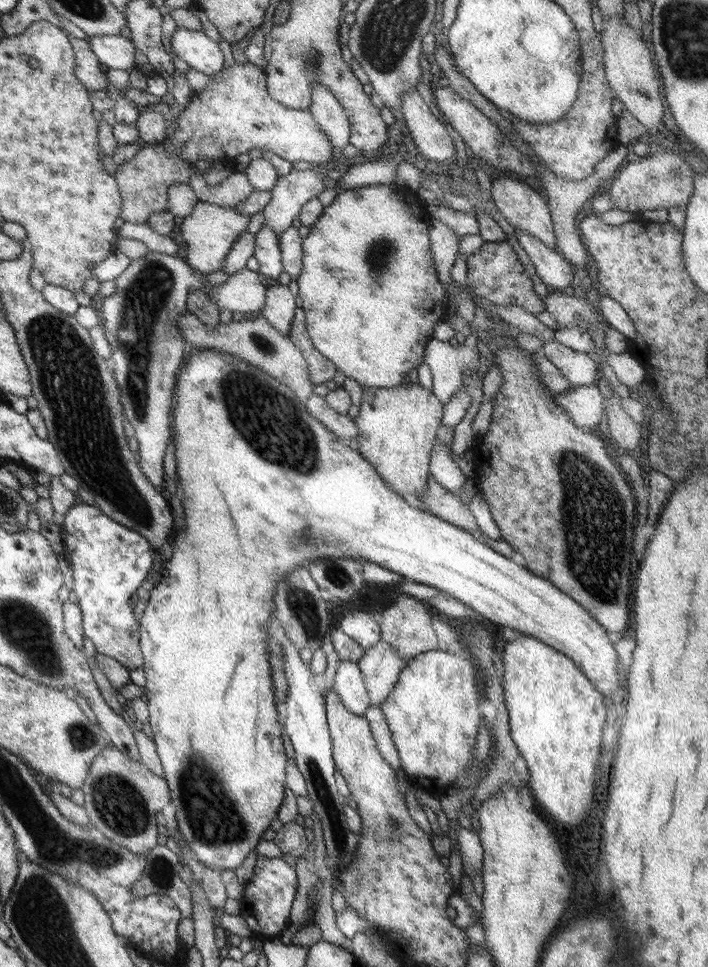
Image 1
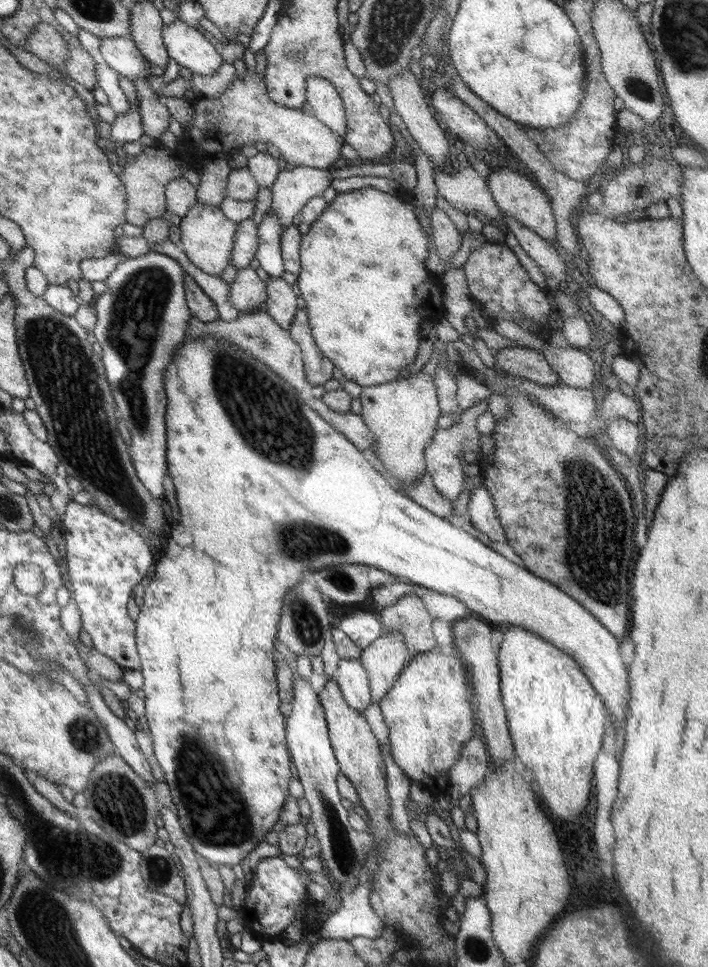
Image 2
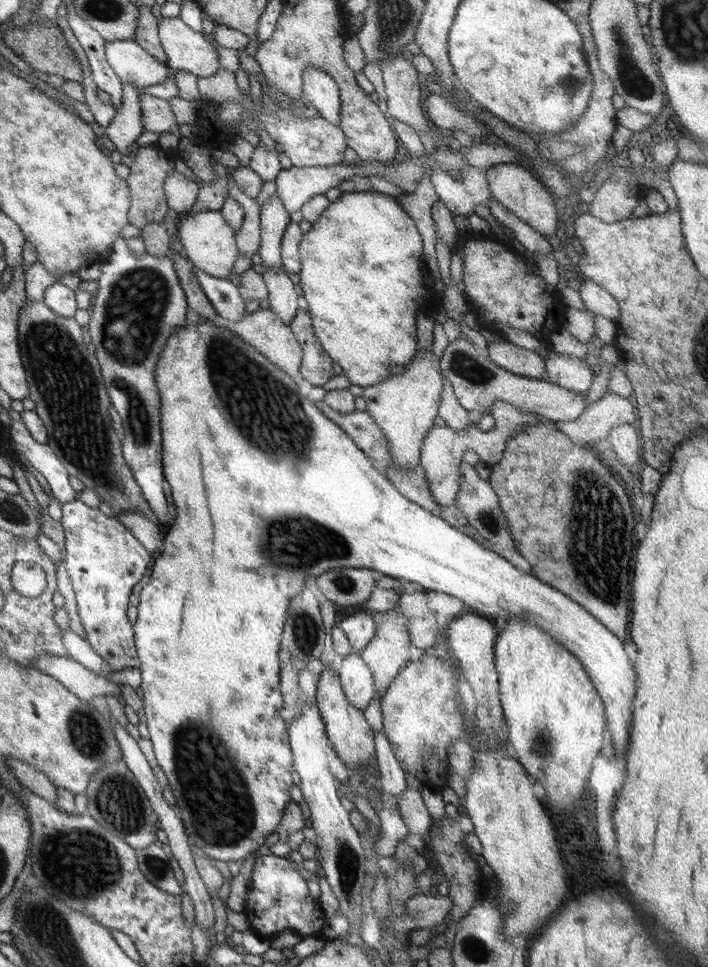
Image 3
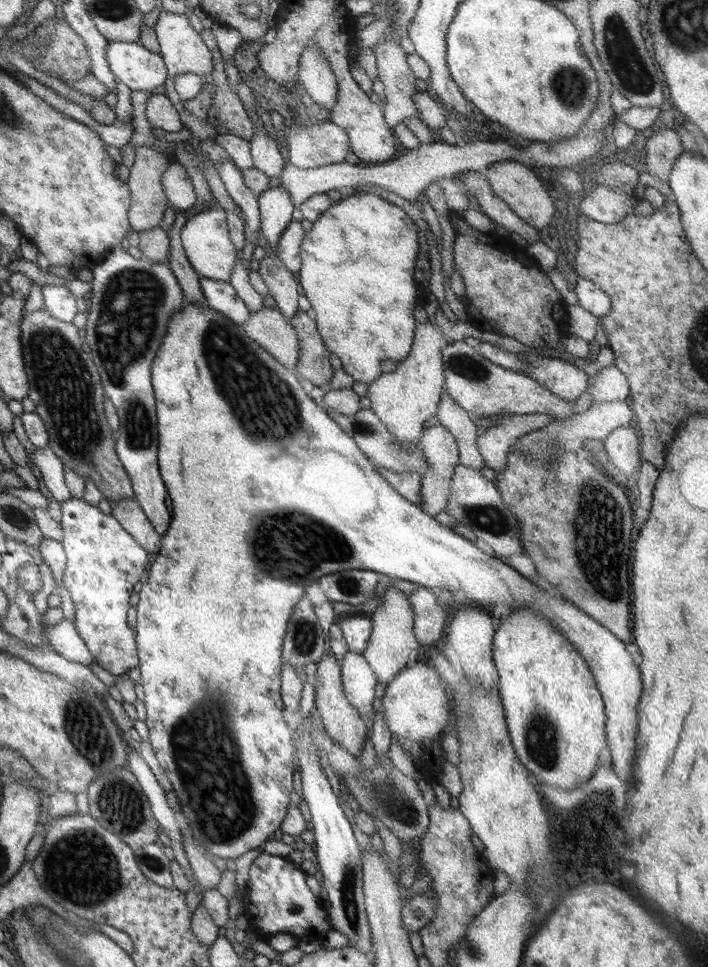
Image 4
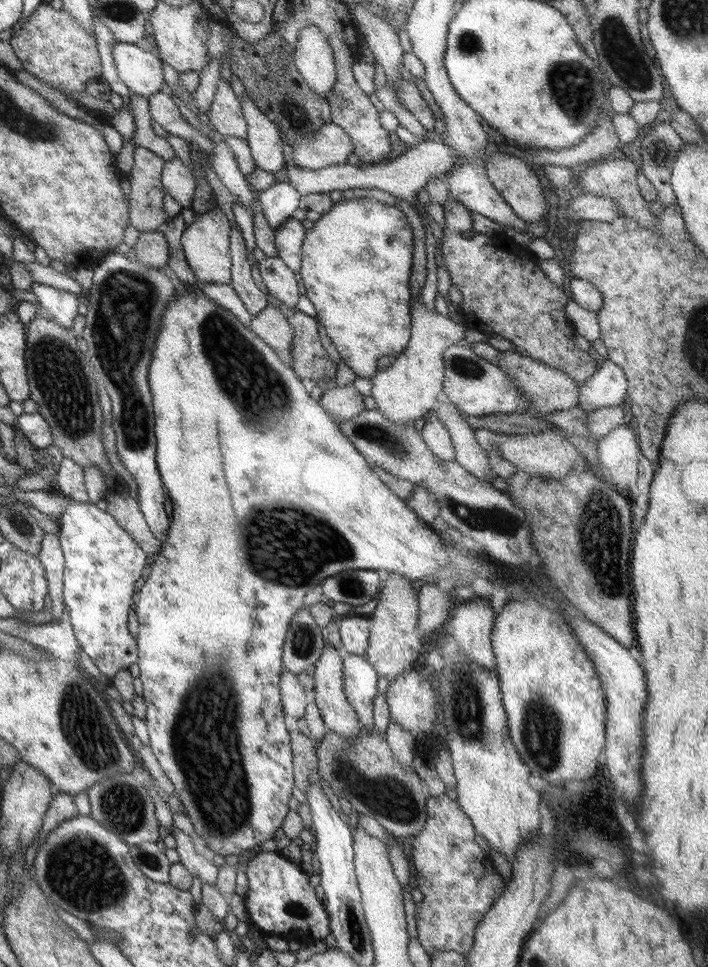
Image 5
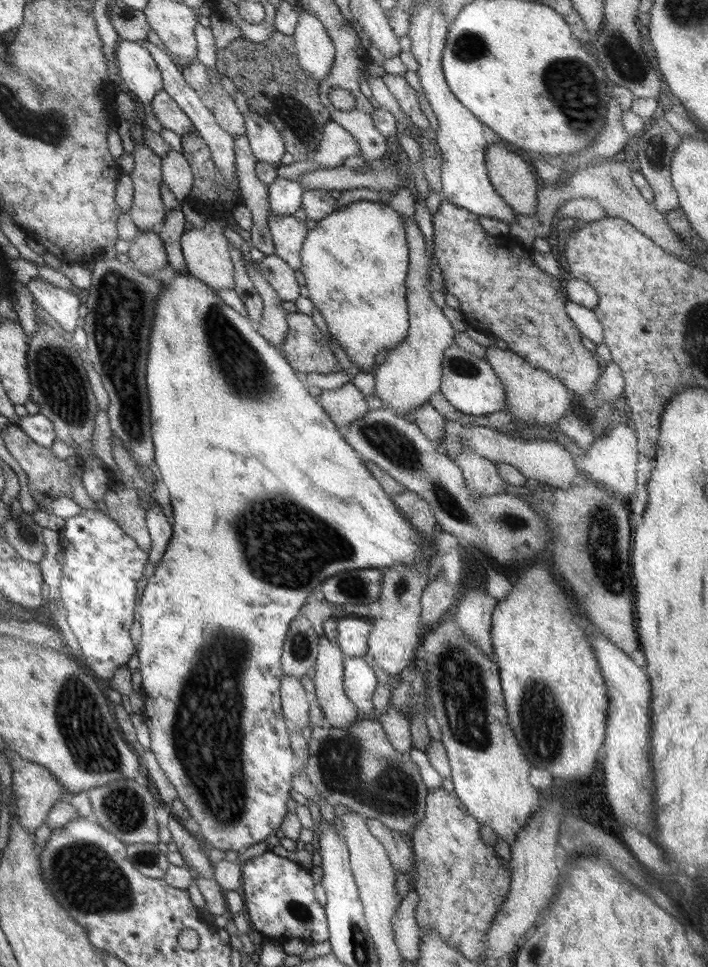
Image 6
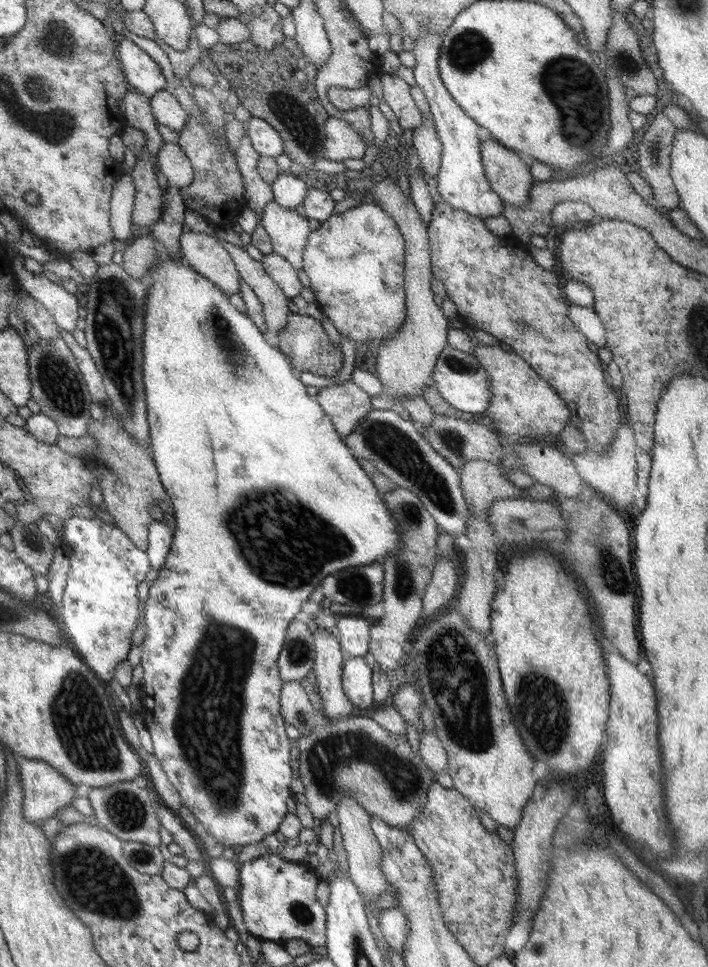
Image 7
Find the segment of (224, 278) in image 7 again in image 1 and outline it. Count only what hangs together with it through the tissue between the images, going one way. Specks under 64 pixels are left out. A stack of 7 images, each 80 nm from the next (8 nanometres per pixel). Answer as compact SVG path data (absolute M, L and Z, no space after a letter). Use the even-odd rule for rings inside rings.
M198 202L192 208L192 214L181 222L179 232L181 242L185 245L185 263L201 274L211 274L221 270L231 245L239 238L241 232L245 232L249 219L239 215L232 208Z

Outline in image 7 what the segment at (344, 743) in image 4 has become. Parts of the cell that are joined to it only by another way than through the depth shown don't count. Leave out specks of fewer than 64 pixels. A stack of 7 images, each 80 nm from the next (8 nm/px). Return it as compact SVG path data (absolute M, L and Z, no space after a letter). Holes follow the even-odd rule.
M325 629L312 632L314 640L314 657L312 672L314 674L323 715L336 722L338 718L351 716L353 706L343 693L341 678L342 664L345 659L335 633Z

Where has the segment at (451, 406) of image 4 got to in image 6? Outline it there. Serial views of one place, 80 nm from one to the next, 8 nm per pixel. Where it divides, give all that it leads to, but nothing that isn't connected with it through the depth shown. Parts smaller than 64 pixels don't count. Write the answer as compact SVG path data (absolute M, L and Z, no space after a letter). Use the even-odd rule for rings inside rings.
M462 448L459 454L451 456L452 460L461 471L465 486L470 492L475 492L479 497L504 493L506 482L499 478L498 470L494 463L482 456Z

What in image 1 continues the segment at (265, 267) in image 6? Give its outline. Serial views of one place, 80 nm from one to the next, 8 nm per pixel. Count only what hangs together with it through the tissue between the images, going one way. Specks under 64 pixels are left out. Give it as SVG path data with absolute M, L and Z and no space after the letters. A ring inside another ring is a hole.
M277 284L266 288L264 305L259 314L263 315L279 334L288 336L295 309L295 298L289 292L288 286Z

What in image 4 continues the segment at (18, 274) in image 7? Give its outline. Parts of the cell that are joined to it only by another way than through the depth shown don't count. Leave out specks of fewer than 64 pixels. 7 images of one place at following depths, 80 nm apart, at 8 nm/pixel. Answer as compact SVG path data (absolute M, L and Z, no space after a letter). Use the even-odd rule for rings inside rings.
M41 285L39 290L43 297L43 311L61 322L72 322L78 313L76 298L65 286Z

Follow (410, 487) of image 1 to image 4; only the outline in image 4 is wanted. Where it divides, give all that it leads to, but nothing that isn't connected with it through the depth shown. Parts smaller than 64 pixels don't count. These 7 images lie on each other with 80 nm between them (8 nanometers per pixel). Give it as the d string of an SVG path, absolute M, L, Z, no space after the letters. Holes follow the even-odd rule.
M438 315L433 323L416 322L409 354L397 363L395 370L381 373L373 382L367 384L366 396L370 400L370 409L400 442L402 449L408 449L413 443L417 444L423 430L421 425L436 413L441 393L444 391L442 348L449 343L462 341L467 336L502 348L507 353L520 354L520 351L524 350L524 354L528 354L528 348L524 348L523 344L514 338L493 332L481 332L468 322L451 323L443 315Z

